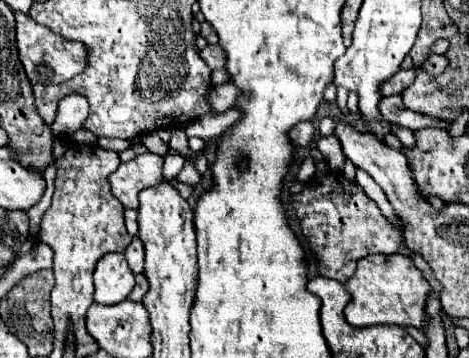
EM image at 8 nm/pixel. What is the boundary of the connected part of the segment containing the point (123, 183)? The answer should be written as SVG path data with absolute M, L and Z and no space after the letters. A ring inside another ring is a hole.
M152 152L138 154L130 162L122 162L116 172L110 174L110 184L114 196L126 206L126 208L138 208L138 194L146 186L156 186L164 182L162 176L162 164L164 158Z

